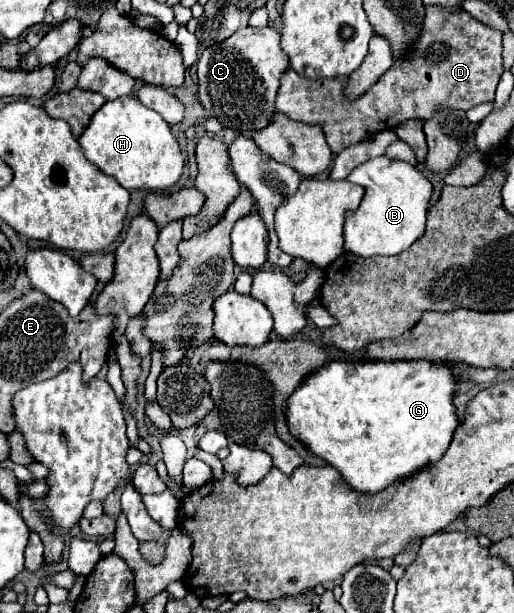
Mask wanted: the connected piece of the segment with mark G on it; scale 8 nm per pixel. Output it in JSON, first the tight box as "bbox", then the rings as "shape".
{"bbox":[286,361,460,493],"shape":[[[334,361],[308,375],[300,389],[292,393],[286,405],[288,427],[296,439],[312,449],[314,455],[338,469],[352,489],[378,493],[390,483],[410,477],[438,461],[446,453],[450,439],[460,425],[454,405],[458,383],[460,377],[442,361]]]}

